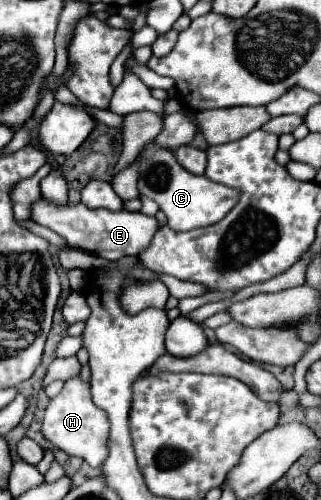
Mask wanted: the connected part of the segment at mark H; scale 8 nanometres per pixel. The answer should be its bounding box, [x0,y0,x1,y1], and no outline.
[41,377,109,467]

